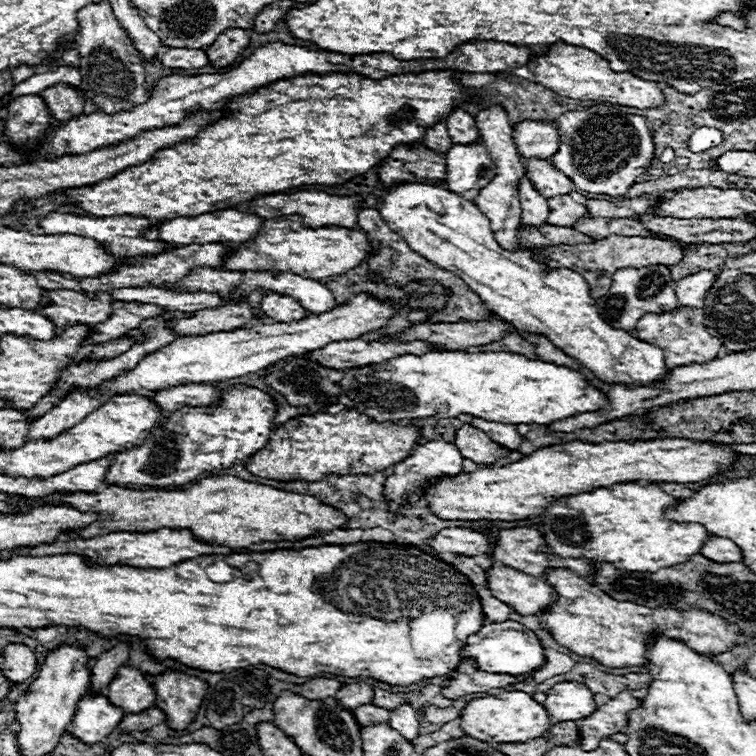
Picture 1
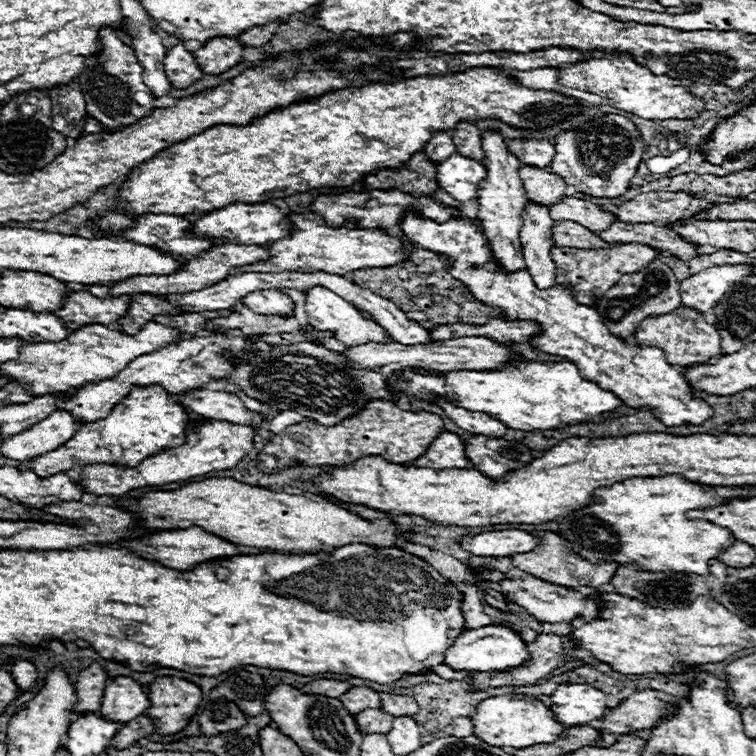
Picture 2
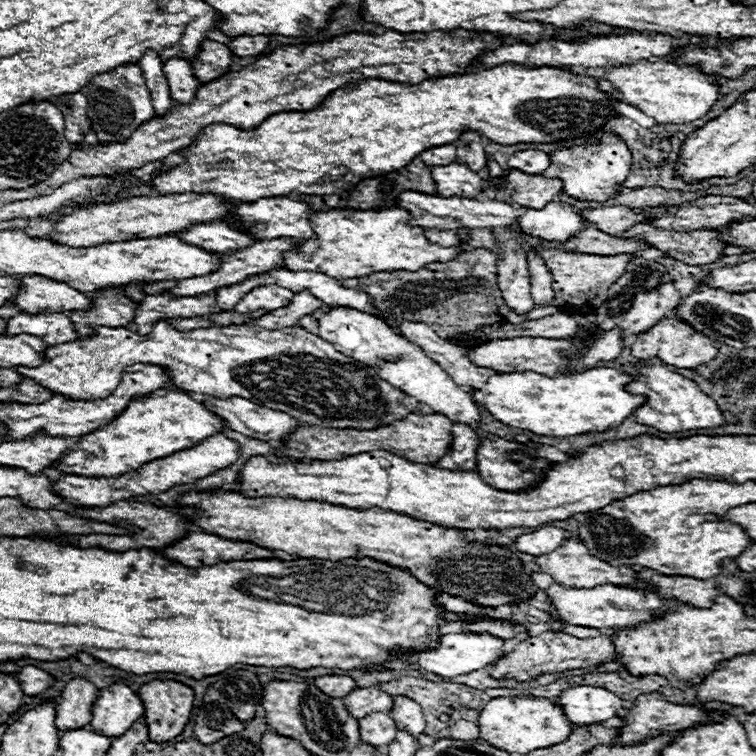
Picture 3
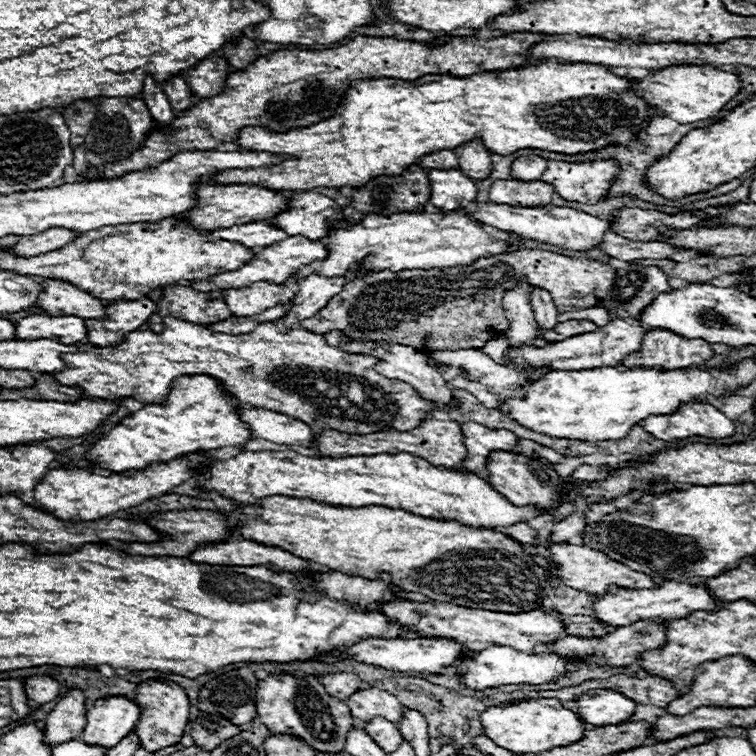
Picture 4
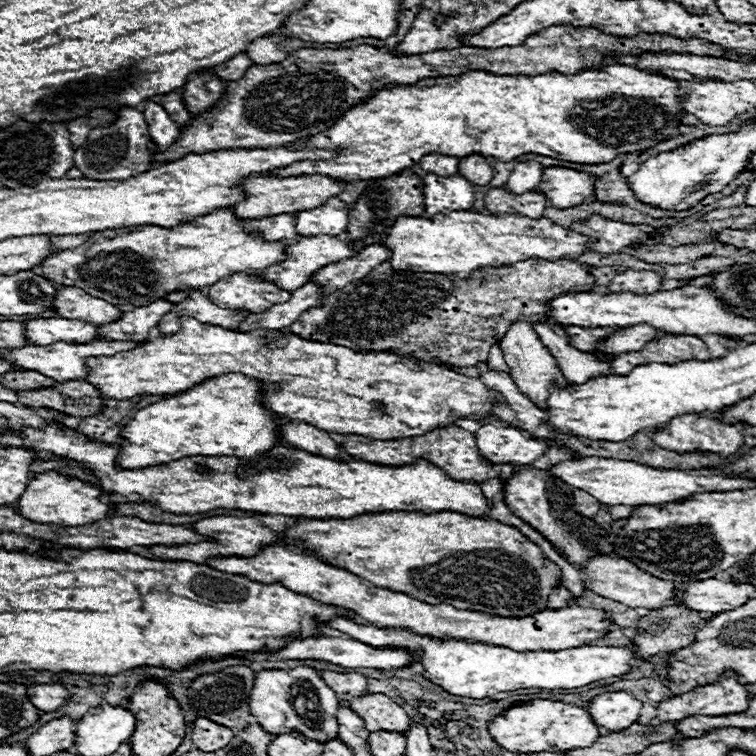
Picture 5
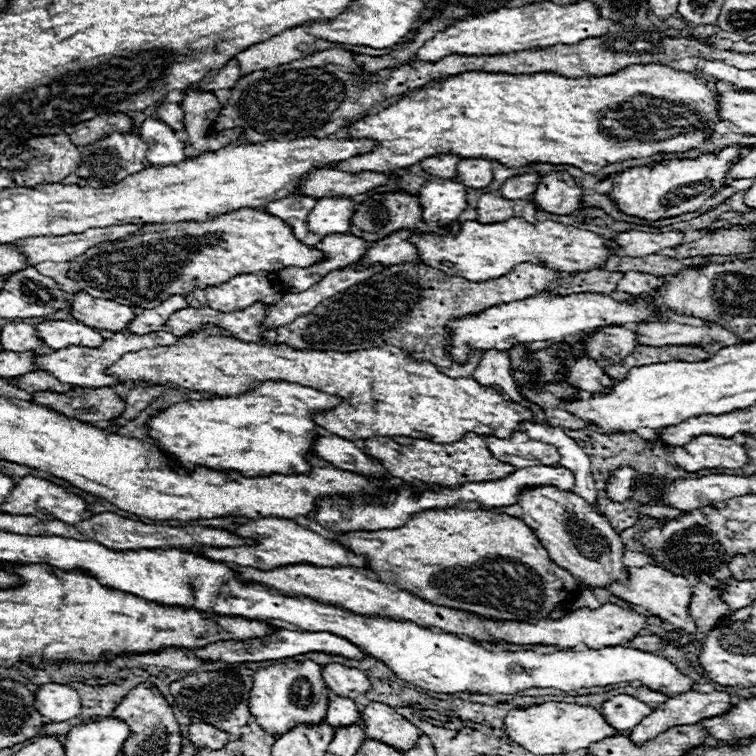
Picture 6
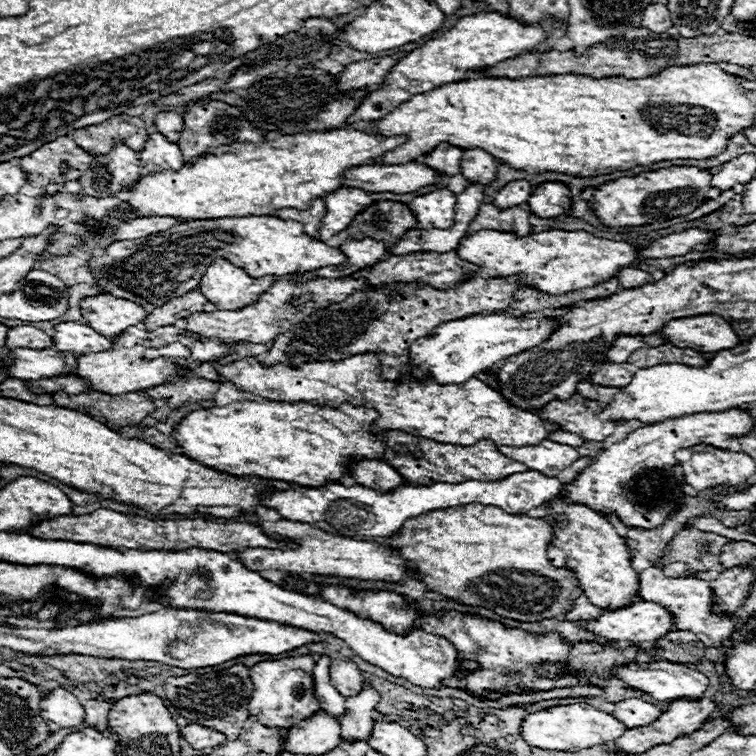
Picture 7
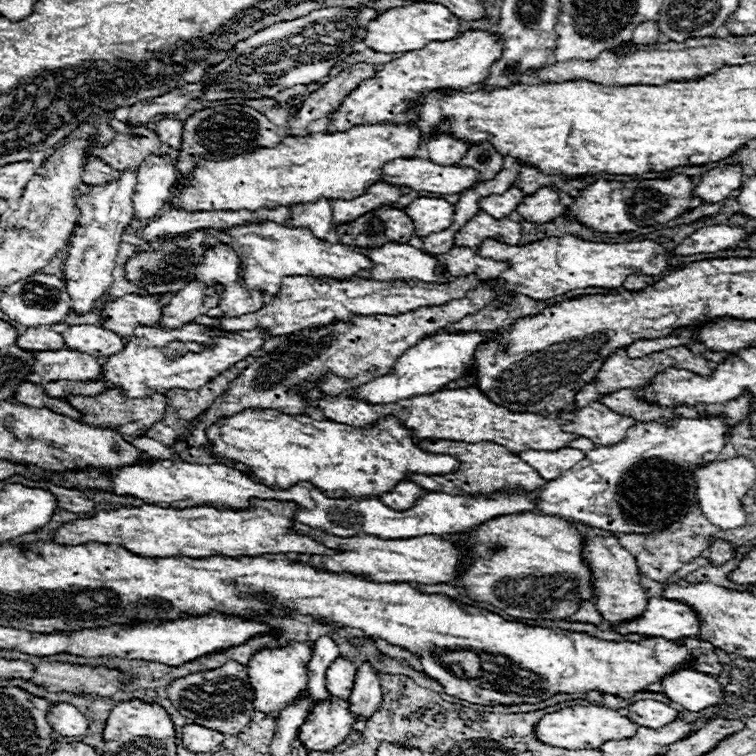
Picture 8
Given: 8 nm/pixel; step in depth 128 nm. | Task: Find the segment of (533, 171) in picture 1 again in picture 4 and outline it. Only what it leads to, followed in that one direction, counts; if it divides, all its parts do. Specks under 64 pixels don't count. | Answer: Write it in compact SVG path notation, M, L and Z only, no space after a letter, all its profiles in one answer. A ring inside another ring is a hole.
M496 180L490 188L492 202L506 202L510 206L546 206L550 204L554 194L554 186L546 182L516 182L510 180Z

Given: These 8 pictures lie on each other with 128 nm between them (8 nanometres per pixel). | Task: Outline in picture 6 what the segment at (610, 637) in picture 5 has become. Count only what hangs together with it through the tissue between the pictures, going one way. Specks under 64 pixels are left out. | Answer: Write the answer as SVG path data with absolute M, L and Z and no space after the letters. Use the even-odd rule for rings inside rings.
M638 636L628 642L628 646L644 650L644 652L656 652L660 648L660 638L658 636Z

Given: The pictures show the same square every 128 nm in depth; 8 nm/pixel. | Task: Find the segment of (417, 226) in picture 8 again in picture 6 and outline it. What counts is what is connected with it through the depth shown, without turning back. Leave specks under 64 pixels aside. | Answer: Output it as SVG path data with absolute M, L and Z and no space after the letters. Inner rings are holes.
M432 178L422 184L418 198L422 204L422 220L428 226L444 226L458 220L466 210L468 188L456 180Z

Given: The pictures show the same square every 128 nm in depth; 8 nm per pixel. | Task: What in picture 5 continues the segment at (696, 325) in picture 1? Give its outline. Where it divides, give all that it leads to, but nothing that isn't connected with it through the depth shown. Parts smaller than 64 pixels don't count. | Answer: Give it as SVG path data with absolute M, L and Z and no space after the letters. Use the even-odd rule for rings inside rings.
M662 334L648 342L642 350L632 354L620 354L612 368L616 374L628 374L634 366L660 362L660 364L678 364L684 360L710 360L710 352L706 344L696 336L672 336Z

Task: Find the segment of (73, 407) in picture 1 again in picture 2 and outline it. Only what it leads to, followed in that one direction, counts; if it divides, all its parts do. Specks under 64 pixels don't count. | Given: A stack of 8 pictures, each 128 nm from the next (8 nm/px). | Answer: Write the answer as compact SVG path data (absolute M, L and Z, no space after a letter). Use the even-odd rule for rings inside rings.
M56 410L46 420L30 426L26 432L20 432L2 444L2 454L12 460L28 460L38 454L46 454L62 446L74 436L82 426L68 410Z

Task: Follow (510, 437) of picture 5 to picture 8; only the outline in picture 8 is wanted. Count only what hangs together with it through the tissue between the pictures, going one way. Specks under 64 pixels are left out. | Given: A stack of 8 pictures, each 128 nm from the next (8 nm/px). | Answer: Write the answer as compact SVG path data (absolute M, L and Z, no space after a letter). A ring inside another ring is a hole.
M560 448L554 452L544 452L544 450L524 450L518 454L528 462L544 480L556 480L562 476L566 470L570 470L576 462L584 458L584 452L576 448Z

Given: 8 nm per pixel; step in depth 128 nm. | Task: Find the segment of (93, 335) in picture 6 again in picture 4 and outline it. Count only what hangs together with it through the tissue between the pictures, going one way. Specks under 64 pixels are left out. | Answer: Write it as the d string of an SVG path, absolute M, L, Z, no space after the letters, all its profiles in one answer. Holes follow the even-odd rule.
M26 316L16 324L16 338L38 340L52 338L54 342L78 344L86 338L86 326L78 316Z

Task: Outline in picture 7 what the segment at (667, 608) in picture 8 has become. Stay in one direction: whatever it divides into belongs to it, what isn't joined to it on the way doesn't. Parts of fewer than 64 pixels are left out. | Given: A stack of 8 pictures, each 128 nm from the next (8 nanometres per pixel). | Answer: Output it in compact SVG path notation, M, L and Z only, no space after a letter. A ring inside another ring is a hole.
M634 602L626 608L606 610L594 620L580 620L586 630L606 640L652 642L662 638L672 626L672 614L654 602Z

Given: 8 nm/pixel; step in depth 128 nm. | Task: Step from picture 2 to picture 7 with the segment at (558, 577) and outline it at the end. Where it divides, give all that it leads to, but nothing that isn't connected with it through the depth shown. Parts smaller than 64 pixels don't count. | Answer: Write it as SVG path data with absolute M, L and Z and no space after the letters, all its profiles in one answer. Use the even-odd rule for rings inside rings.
M656 566L640 572L638 596L646 602L660 602L660 606L668 606L668 610L676 614L676 628L696 634L696 638L702 640L706 646L722 646L722 642L732 634L732 630L746 622L746 618L720 616L712 612L712 590L708 582L698 578L666 578L662 568Z

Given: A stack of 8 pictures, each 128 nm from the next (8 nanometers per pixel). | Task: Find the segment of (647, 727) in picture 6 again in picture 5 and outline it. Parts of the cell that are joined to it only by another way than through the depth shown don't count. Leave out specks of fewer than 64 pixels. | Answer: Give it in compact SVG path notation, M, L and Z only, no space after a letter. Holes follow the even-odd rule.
M726 670L720 674L720 678L714 684L706 684L706 686L698 686L682 696L672 696L668 698L668 702L660 702L658 706L658 714L654 720L650 720L652 726L658 726L662 722L678 722L686 716L692 714L704 714L704 716L722 716L722 714L738 714L748 710L748 702L750 702L750 694L746 684L738 682L738 674L734 670Z

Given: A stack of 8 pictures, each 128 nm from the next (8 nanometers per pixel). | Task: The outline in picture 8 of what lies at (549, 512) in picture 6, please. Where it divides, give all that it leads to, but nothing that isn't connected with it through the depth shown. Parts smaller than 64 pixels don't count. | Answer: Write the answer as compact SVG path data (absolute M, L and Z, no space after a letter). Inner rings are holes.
M584 526L584 562L592 566L592 578L596 578L596 582L592 582L592 588L596 590L594 604L610 624L632 620L644 612L648 598L638 580L636 560L614 536L596 534L594 528Z

